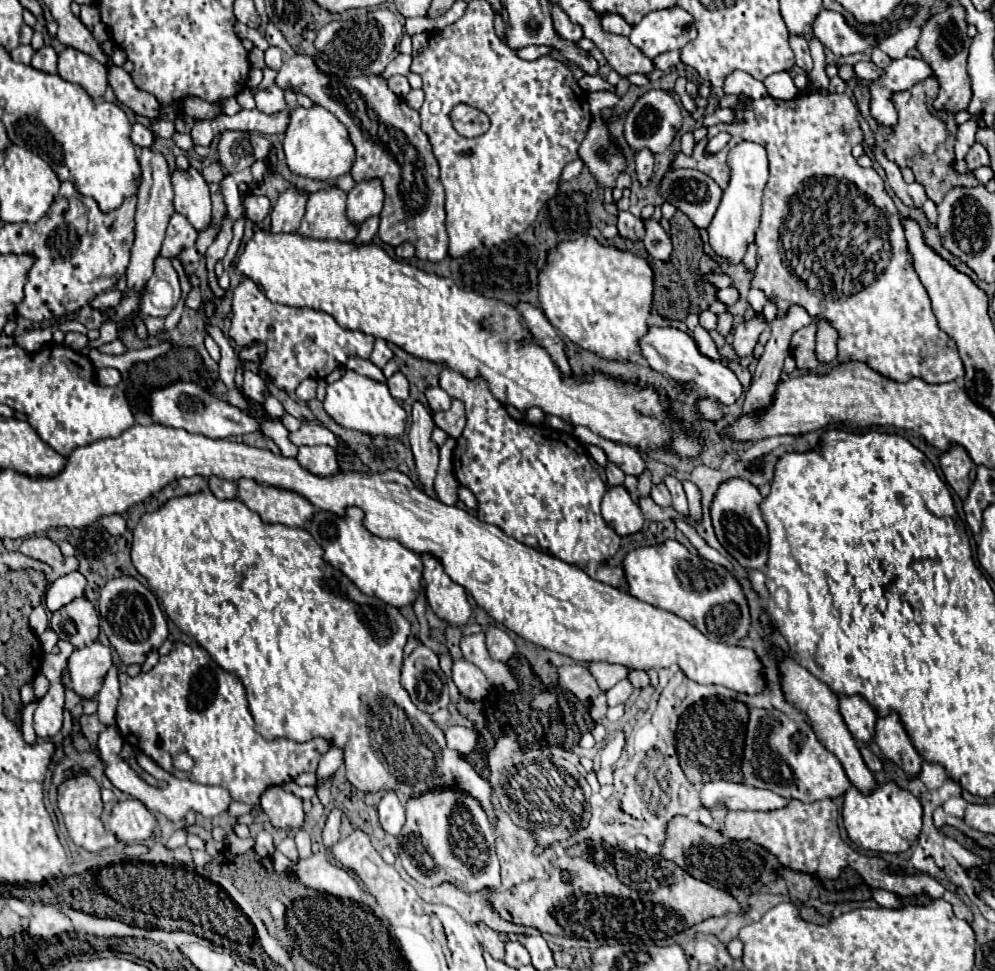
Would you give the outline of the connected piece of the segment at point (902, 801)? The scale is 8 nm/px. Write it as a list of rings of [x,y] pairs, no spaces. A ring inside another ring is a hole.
[[[893,781],[877,785],[869,795],[863,795],[853,785],[845,793],[843,823],[849,833],[849,839],[863,849],[871,849],[879,853],[907,851],[921,833],[921,825],[923,825],[921,819],[923,819],[923,807],[919,799],[911,791],[901,789]]]

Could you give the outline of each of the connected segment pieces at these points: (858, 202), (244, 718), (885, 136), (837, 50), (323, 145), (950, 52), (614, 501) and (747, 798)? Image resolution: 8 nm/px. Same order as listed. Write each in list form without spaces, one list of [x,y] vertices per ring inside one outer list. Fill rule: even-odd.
[[[799,93],[791,101],[773,97],[747,101],[745,97],[741,97],[741,101],[747,105],[747,109],[735,109],[735,113],[745,119],[743,123],[719,123],[709,127],[709,135],[695,145],[693,155],[687,157],[683,153],[677,153],[673,167],[697,169],[715,179],[719,187],[725,189],[729,181],[729,169],[725,163],[727,149],[735,147],[743,139],[759,143],[767,149],[771,175],[765,185],[761,223],[755,233],[757,269],[751,285],[777,301],[779,315],[783,315],[783,299],[787,299],[787,305],[803,305],[813,319],[829,321],[839,335],[837,359],[831,363],[821,363],[815,355],[817,323],[809,323],[807,327],[799,329],[791,339],[791,355],[797,361],[797,367],[811,373],[823,373],[823,369],[833,369],[839,363],[863,361],[871,369],[893,381],[909,381],[913,377],[919,377],[927,383],[949,383],[965,377],[965,367],[959,357],[957,345],[937,325],[929,295],[913,269],[901,227],[901,215],[895,209],[891,197],[885,193],[883,179],[875,169],[857,165],[851,155],[851,147],[863,141],[863,133],[857,123],[859,111],[855,103],[845,93]],[[719,131],[727,131],[731,135],[731,141],[719,153],[707,153],[707,141]]]
[[[175,641],[171,653],[159,657],[159,663],[151,671],[139,673],[137,677],[121,673],[119,683],[121,683],[121,697],[117,705],[117,727],[123,739],[135,745],[139,751],[143,751],[147,757],[151,757],[159,767],[177,777],[187,777],[203,785],[225,787],[231,793],[233,801],[257,803],[267,787],[289,783],[303,771],[311,773],[317,771],[321,755],[327,753],[331,747],[331,743],[323,737],[317,737],[307,743],[297,743],[285,737],[269,741],[263,735],[259,735],[247,705],[247,693],[243,683],[233,673],[219,667],[209,657],[209,653],[199,645],[189,647],[181,641]],[[183,751],[187,751],[191,759],[195,759],[195,767],[185,773],[173,767],[173,757]]]
[[[915,85],[907,93],[893,95],[899,121],[895,127],[875,131],[875,141],[883,147],[887,159],[895,161],[899,167],[911,167],[915,179],[927,189],[929,199],[933,199],[935,203],[939,203],[951,187],[973,187],[979,183],[973,175],[959,174],[952,168],[955,155],[951,151],[951,145],[947,145],[947,121],[927,105],[927,91],[937,91],[937,87],[939,85]]]
[[[825,11],[819,13],[813,25],[815,37],[829,47],[837,57],[841,55],[853,55],[853,53],[865,53],[885,37],[895,33],[895,25],[889,25],[885,31],[879,35],[861,35],[855,27],[851,27],[843,15],[835,11]]]
[[[299,105],[297,109],[289,111],[283,151],[287,157],[287,165],[293,173],[319,181],[333,181],[339,175],[347,173],[355,159],[355,147],[349,141],[347,127],[321,105],[313,105],[311,109]]]
[[[949,5],[945,11],[931,15],[921,27],[921,43],[917,43],[917,49],[921,51],[923,61],[929,63],[933,75],[941,85],[935,109],[947,109],[957,113],[961,109],[967,109],[971,101],[971,77],[967,73],[967,53],[971,39],[967,35],[967,27],[967,11],[961,5]]]
[[[623,485],[607,487],[607,493],[601,503],[601,513],[607,525],[611,525],[619,535],[637,533],[645,523],[641,507]]]
[[[711,781],[705,783],[701,791],[703,807],[711,809],[715,805],[725,805],[727,809],[747,809],[747,811],[773,811],[787,807],[791,799],[777,793],[755,789],[745,783],[733,781]]]

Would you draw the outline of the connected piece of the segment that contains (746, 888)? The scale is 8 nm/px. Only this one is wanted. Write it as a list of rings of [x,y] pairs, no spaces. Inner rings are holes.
[[[673,817],[667,825],[667,841],[663,845],[661,857],[675,861],[691,877],[705,881],[721,891],[731,893],[735,899],[757,893],[763,885],[777,881],[781,875],[781,863],[773,853],[763,849],[753,841],[735,841],[725,837],[703,823],[693,823],[685,817]]]

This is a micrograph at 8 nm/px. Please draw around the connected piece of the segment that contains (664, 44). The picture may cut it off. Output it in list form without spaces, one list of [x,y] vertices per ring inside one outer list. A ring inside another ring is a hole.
[[[679,5],[669,9],[651,11],[631,31],[631,43],[639,47],[647,57],[657,57],[665,51],[683,49],[697,37],[697,25]]]

